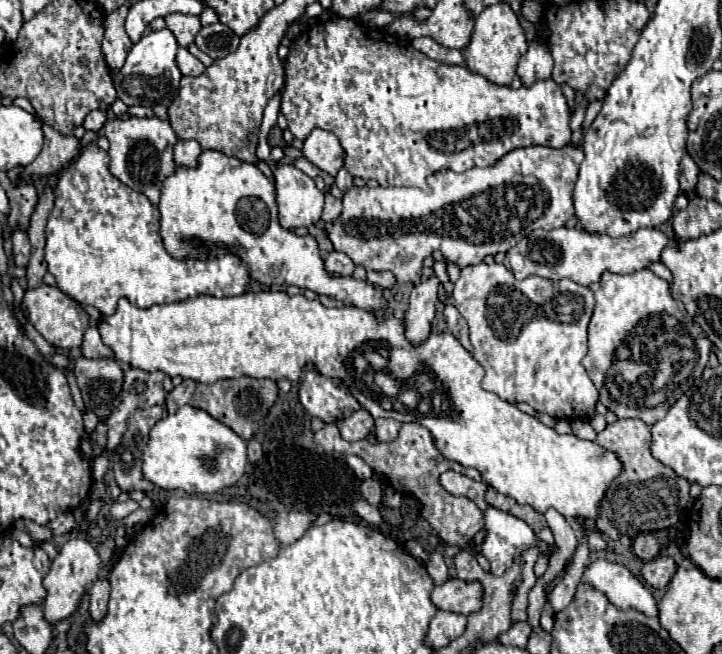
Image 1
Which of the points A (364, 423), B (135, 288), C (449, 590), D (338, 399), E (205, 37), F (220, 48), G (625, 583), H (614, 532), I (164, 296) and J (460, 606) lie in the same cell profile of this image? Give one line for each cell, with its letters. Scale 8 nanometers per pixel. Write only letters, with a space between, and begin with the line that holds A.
A
B I
C J
D
E F
G
H

